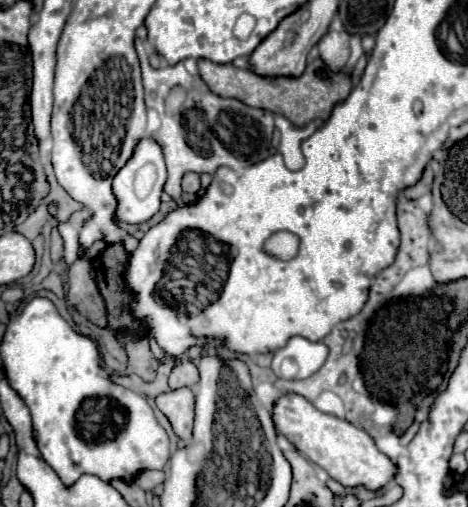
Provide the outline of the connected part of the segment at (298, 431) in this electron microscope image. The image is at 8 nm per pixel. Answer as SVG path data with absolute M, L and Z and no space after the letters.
M287 393L283 395L277 405L273 407L273 421L275 427L303 453L307 455L315 465L325 469L329 477L339 481L343 487L365 487L369 491L383 489L389 481L393 481L397 473L397 465L379 451L373 437L355 427L353 423L345 419L337 419L333 415L321 413L313 407L305 397Z

